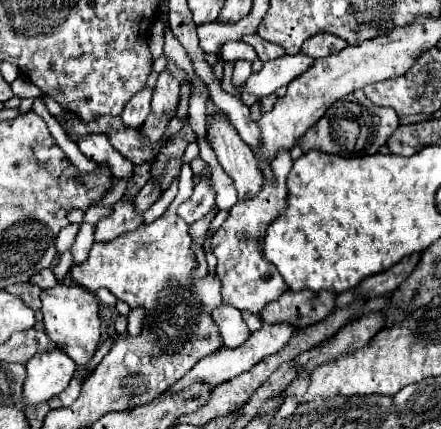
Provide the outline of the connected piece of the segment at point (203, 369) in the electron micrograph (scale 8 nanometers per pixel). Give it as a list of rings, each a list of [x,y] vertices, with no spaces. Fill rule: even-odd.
[[[263,324],[261,330],[253,332],[245,344],[241,344],[241,346],[237,346],[237,348],[233,348],[233,350],[231,350],[231,348],[221,348],[219,352],[213,352],[213,354],[205,356],[203,360],[199,360],[199,362],[191,368],[191,372],[187,372],[187,376],[183,376],[183,378],[181,378],[175,386],[171,386],[165,394],[179,392],[179,390],[187,388],[189,384],[193,384],[195,380],[205,380],[205,382],[209,382],[209,384],[213,384],[213,386],[219,386],[219,384],[223,384],[223,382],[227,382],[227,380],[231,380],[231,378],[235,378],[235,376],[239,376],[239,374],[251,370],[251,368],[253,368],[257,362],[261,362],[265,356],[279,352],[279,350],[289,342],[291,334],[293,334],[293,324]]]

